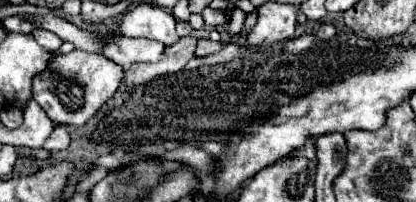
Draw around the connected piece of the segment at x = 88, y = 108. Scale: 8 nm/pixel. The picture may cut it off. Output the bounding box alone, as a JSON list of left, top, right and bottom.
[32,49,124,127]

